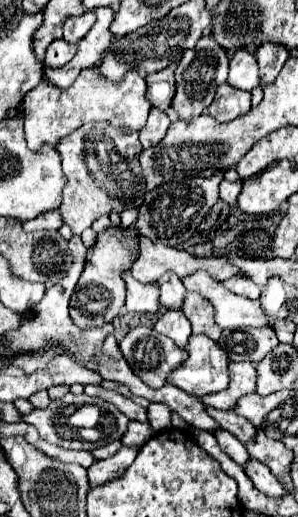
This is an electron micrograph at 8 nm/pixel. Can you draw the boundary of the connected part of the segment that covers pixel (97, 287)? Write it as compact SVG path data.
M119 225L119 227L107 227L105 231L97 233L97 241L87 251L85 269L77 281L75 293L71 295L69 311L71 319L75 319L75 325L101 327L105 323L111 323L119 315L119 309L125 305L125 291L127 291L123 273L129 271L137 255L139 255L139 239L135 237L135 227L123 229Z

